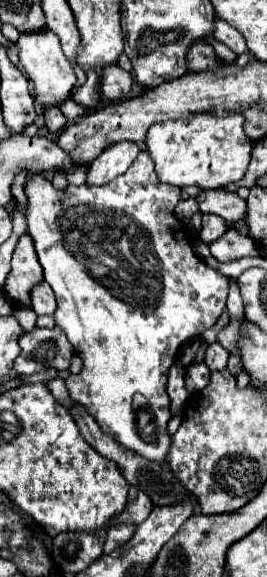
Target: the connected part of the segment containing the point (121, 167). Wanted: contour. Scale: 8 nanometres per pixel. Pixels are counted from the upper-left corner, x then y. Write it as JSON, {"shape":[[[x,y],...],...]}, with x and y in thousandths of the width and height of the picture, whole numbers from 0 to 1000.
{"shape":[[[449,246],[434,253],[404,253],[404,260],[390,260],[390,267],[375,267],[360,281],[337,284],[322,319],[375,322],[457,305],[494,288],[524,260],[524,250],[502,246]]]}

